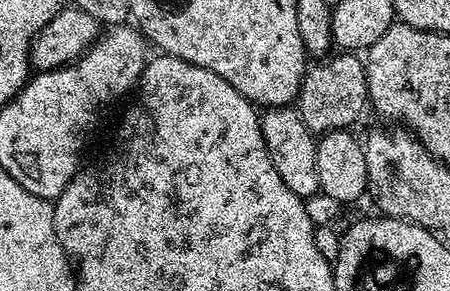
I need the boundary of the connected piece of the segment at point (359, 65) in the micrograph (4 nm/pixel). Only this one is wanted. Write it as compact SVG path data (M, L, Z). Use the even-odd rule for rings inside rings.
M339 52L336 58L316 61L303 76L299 89L297 109L305 128L316 136L322 136L334 130L346 130L354 127L354 122L368 109L367 67L364 59L355 52Z

